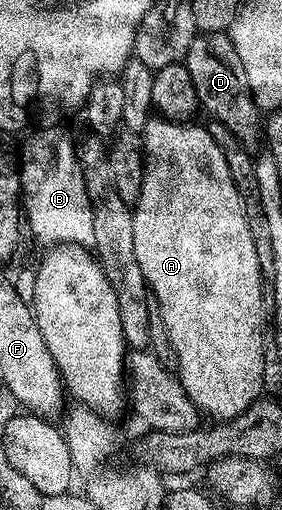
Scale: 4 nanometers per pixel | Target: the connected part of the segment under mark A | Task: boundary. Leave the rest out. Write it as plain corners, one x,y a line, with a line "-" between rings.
152,117
145,122
142,130
142,150
144,152
144,180
132,207
132,225
134,229
134,257
142,277
148,283
155,310
161,315
169,334
171,354
176,359
175,374
180,380
186,397
192,402
197,412
213,415
216,421
227,421
238,417
255,401
261,398
264,387
264,351
260,348
260,258
258,249
254,249
254,237
250,237
250,225
246,221
244,206
240,200
238,189
234,185
234,177
230,177
230,165
226,165
226,157
222,149
214,141
207,126
189,125
187,123
170,123
167,119

